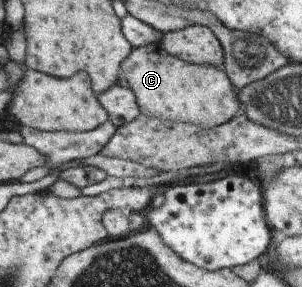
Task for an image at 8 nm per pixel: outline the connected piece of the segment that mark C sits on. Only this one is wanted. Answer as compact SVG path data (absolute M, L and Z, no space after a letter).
M159 42L135 46L126 62L124 78L135 94L139 112L211 129L228 122L238 112L238 100L222 67L195 65L171 57Z

